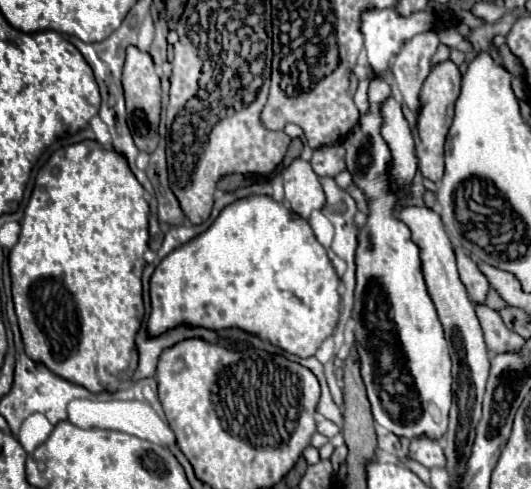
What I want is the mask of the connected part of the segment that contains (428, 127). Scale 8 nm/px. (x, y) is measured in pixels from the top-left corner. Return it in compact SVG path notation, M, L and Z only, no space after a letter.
M439 62L431 68L429 76L423 82L419 100L421 100L421 110L419 110L419 118L417 118L417 146L415 146L415 154L417 154L417 162L419 162L419 170L425 178L437 182L443 178L443 146L445 146L445 136L447 136L447 124L445 124L445 114L447 114L447 104L455 100L455 96L459 94L461 88L461 72L459 68L451 62Z

